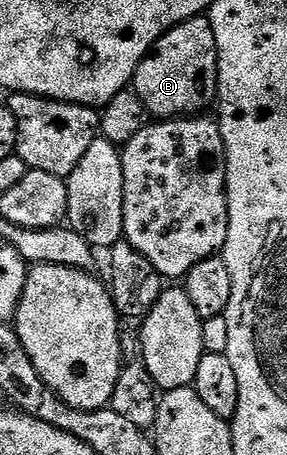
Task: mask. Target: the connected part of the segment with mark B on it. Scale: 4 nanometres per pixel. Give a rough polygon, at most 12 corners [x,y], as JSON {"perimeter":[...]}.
{"perimeter":[[210,16],[173,27],[141,59],[133,91],[155,119],[217,97]]}

